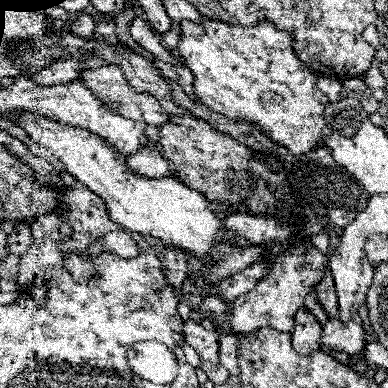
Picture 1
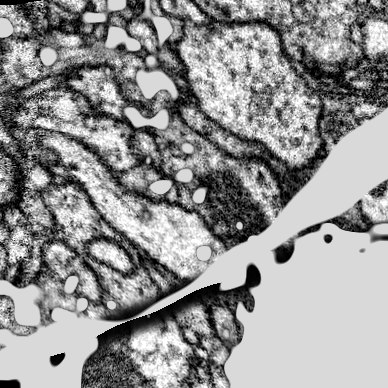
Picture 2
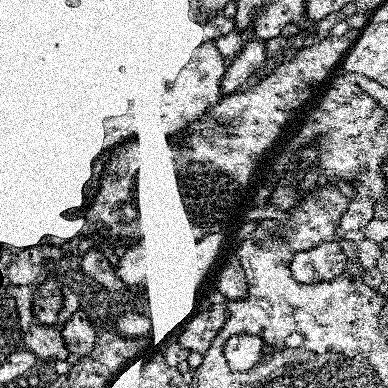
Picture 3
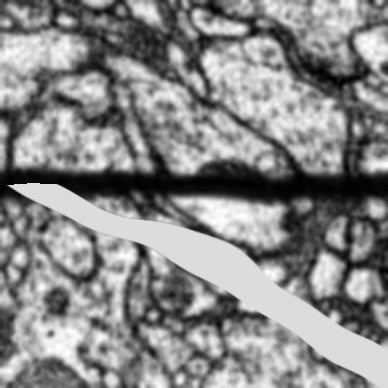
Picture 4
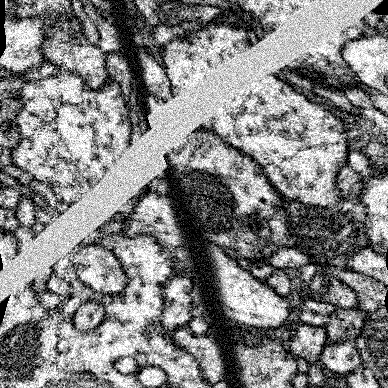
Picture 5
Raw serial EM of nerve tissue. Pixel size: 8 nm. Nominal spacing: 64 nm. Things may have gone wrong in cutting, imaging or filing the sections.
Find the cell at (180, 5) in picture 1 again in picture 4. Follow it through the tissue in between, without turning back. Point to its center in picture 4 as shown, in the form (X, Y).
(209, 23)

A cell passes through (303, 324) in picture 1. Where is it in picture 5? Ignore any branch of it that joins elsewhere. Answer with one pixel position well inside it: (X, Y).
(310, 342)

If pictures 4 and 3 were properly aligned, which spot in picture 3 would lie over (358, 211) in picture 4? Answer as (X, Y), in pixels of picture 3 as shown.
(40, 278)

